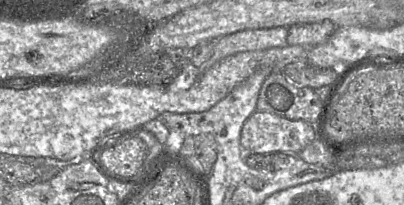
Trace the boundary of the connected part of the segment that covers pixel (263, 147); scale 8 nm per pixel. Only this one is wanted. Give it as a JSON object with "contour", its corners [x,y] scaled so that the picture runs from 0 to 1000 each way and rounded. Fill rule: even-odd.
{"contour":[[[631,541],[601,605],[599,722],[634,751],[738,751],[780,678],[777,605]]]}

